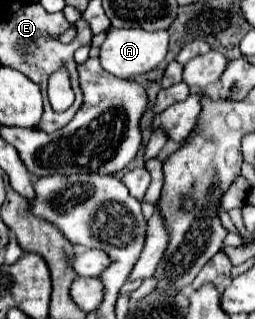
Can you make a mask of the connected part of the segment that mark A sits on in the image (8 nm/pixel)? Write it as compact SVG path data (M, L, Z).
M109 27L107 37L101 45L101 65L103 69L107 69L109 73L117 75L117 77L135 77L141 73L147 73L151 69L155 69L167 55L167 45L169 45L169 35L167 31L143 31L143 29L117 29L117 27Z

